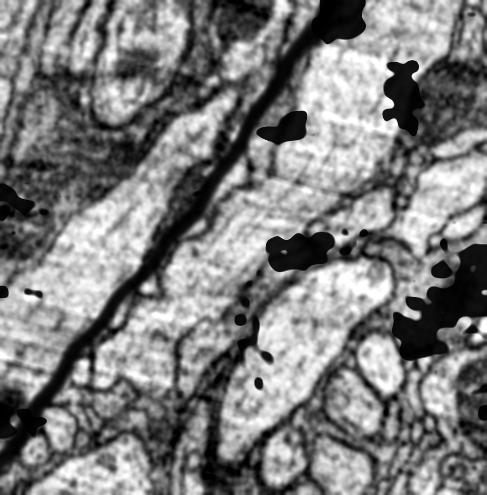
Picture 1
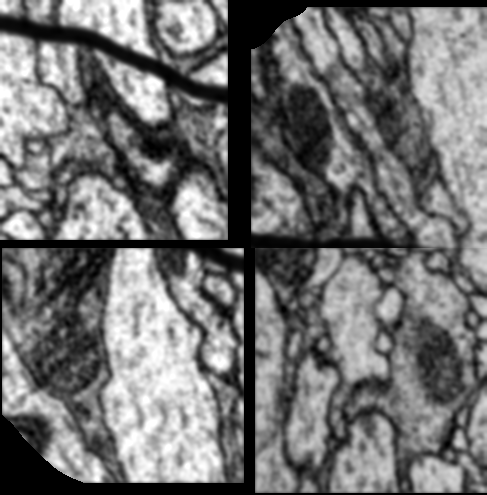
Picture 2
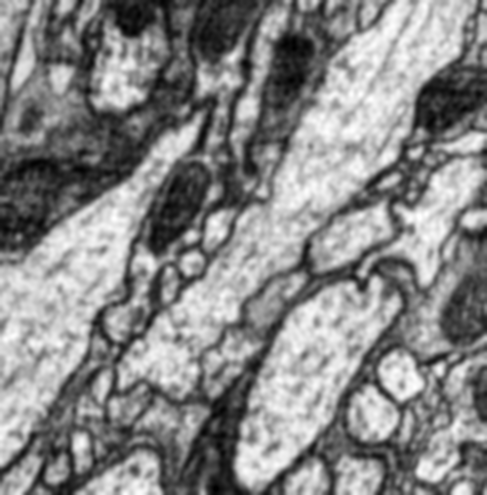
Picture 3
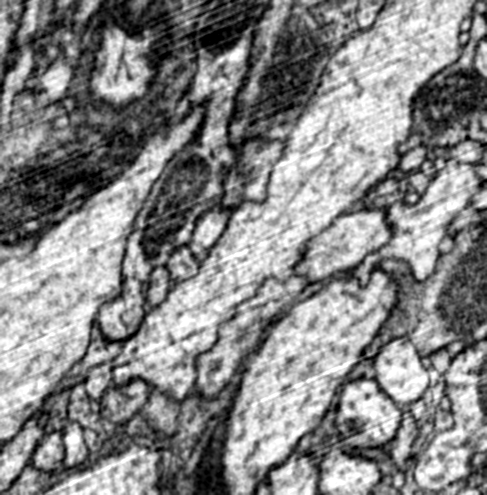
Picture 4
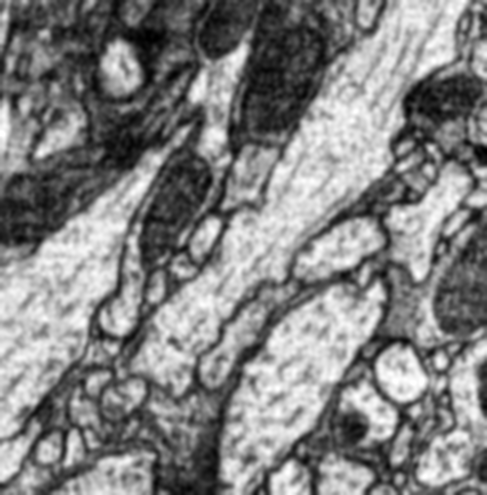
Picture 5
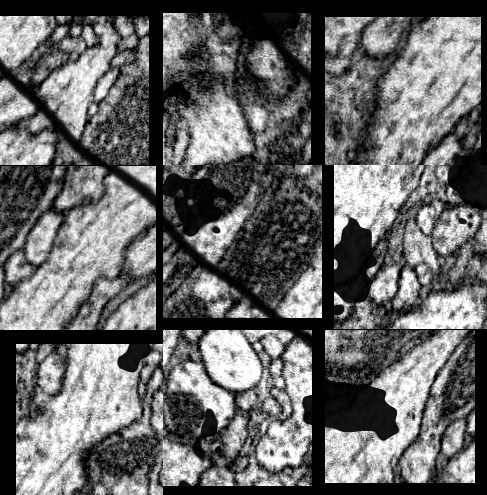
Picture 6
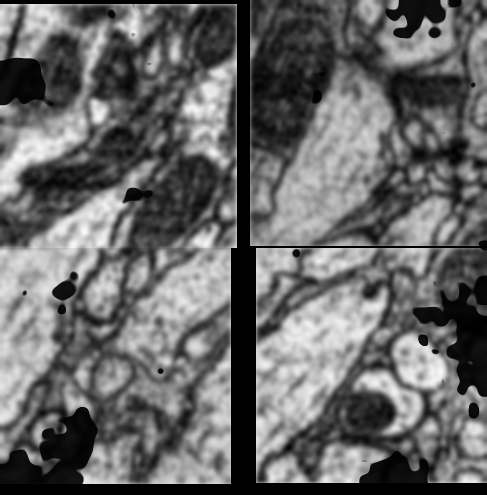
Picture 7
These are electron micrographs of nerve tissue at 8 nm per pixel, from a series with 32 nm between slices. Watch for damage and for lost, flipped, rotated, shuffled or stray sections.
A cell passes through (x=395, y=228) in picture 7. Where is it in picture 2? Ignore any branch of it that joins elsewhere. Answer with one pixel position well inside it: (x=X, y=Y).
(x=350, y=294)

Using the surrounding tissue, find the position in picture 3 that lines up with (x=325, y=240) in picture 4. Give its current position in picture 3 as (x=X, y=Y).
(x=322, y=240)

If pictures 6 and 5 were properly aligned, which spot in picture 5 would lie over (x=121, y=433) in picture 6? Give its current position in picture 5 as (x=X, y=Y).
(x=436, y=75)

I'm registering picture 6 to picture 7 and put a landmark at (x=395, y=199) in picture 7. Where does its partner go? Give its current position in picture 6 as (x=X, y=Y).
(x=53, y=58)

